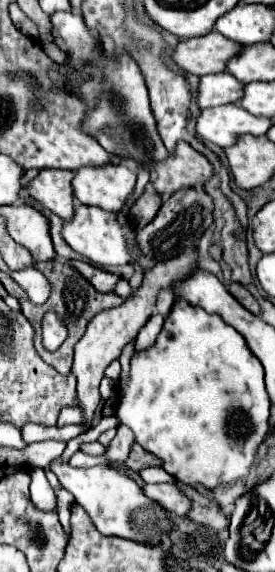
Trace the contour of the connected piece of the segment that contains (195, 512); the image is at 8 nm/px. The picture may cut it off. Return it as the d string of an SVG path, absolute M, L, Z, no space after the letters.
M176 482L176 486L192 500L192 508L190 508L190 512L186 514L186 518L190 518L192 522L198 522L198 524L202 524L202 526L214 528L214 530L226 528L228 518L226 518L226 514L224 514L214 502L210 502L210 500L204 498L204 496L200 496L192 486L180 484L180 482Z

